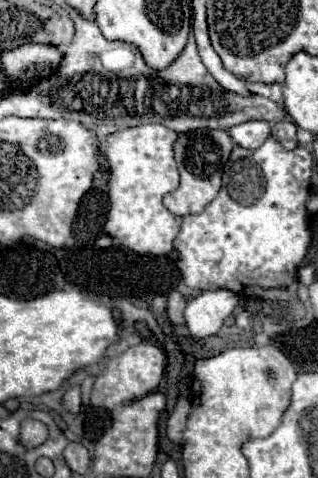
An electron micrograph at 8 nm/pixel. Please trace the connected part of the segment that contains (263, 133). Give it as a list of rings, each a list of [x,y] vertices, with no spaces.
[[[243,122],[239,126],[233,126],[229,134],[235,140],[235,144],[239,144],[241,148],[255,150],[269,138],[271,124],[269,122]]]

